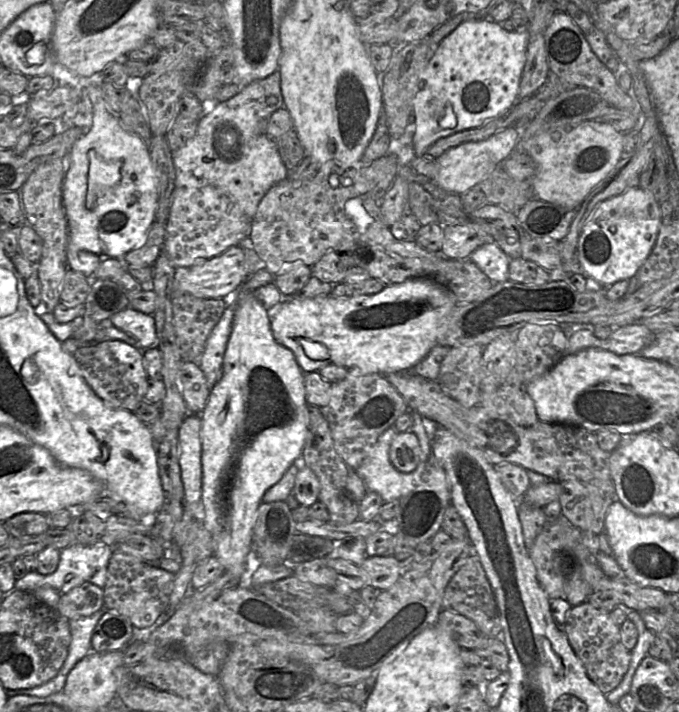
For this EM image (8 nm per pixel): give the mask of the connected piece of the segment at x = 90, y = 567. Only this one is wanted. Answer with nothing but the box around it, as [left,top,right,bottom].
[14,543,113,595]

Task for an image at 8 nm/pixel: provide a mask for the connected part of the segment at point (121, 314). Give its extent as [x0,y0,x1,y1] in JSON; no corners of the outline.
[109,306,157,350]

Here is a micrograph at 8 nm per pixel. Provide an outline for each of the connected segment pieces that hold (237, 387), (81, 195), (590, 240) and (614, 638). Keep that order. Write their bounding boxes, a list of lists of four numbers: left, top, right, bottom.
[[200,291,309,575],[53,64,159,259],[577,187,662,288],[562,602,631,695]]

